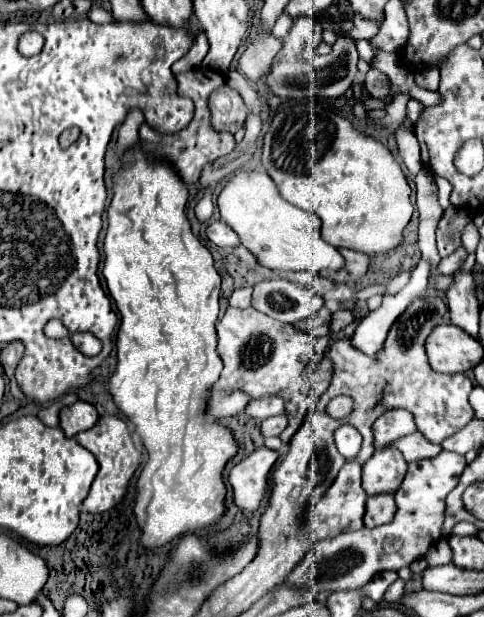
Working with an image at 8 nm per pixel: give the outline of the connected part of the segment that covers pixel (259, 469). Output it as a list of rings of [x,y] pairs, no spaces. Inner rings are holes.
[[[267,447],[253,451],[247,459],[233,467],[229,473],[229,483],[235,493],[235,503],[243,513],[255,513],[267,493],[269,473],[277,461],[279,453]]]

